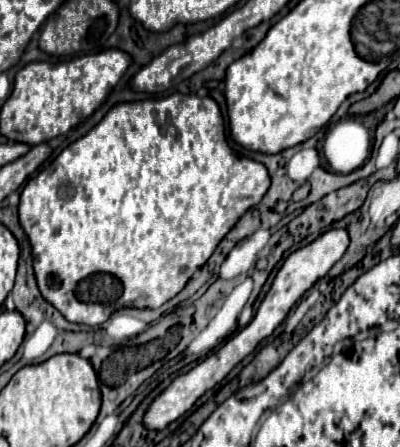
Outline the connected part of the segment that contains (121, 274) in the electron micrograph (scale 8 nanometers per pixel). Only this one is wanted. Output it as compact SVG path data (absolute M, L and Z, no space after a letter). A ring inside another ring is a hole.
M175 92L165 98L155 98L155 100L147 98L139 102L115 104L91 132L87 132L83 138L69 144L51 164L47 164L37 176L27 180L27 184L21 190L21 198L19 198L19 224L31 242L33 270L35 270L41 296L49 304L53 304L63 314L65 320L97 326L97 324L103 324L113 312L121 308L151 308L153 310L153 308L163 306L173 296L177 296L185 288L193 272L209 260L217 244L235 226L235 222L249 208L259 204L267 188L269 188L267 168L263 168L263 164L259 162L241 158L227 144L223 116L221 116L217 102L213 98L199 98L199 96ZM91 274L111 274L115 278L93 278Z

